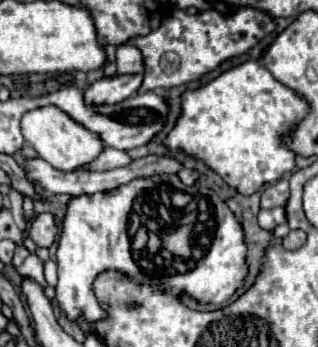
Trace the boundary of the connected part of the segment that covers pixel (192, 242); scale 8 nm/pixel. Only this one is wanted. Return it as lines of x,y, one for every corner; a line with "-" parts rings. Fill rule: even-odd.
174,174
138,178
112,192
78,196
70,200
64,218
64,230
58,242
58,284
56,302
70,322
84,318
90,326
108,316
106,308
94,296
94,280
102,272
118,272
124,280
136,286
164,288
178,300
194,300
200,304
222,304
246,278
246,244
244,232
230,208
216,198
212,190
196,190
178,182
-
186,196
184,206
176,206
174,198

